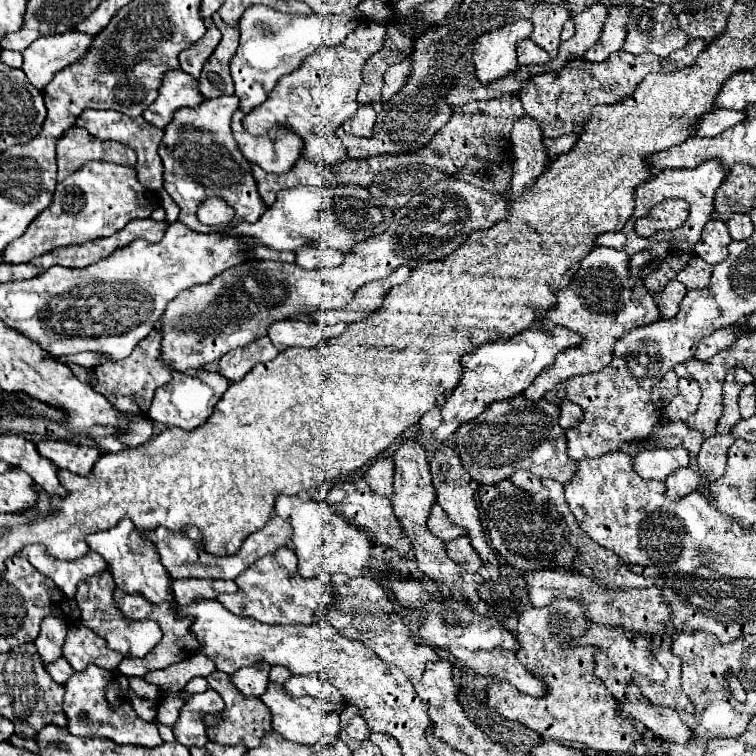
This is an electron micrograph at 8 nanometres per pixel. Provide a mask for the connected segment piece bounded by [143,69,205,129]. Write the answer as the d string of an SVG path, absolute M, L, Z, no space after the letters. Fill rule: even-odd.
M171 69L171 73L163 75L161 87L159 87L159 97L149 105L149 109L143 113L143 117L151 125L163 129L171 121L175 109L195 107L203 99L205 97L201 95L195 77L191 77L189 73L183 73L181 69Z

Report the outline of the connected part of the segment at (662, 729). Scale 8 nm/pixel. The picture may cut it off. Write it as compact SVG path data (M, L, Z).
M641 695L641 703L619 703L619 709L627 717L635 717L641 721L651 733L655 733L663 741L685 745L691 741L691 729L681 721L679 713L673 709L653 707L646 697Z

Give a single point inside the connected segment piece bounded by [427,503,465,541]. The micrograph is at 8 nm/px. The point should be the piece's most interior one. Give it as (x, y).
(438, 522)

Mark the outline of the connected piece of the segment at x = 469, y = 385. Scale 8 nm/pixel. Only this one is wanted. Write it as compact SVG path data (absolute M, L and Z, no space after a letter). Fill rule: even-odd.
M557 327L549 333L545 333L543 329L525 329L523 333L511 339L499 339L495 343L481 345L473 349L471 353L463 355L461 367L465 371L463 371L461 383L445 399L445 405L441 407L443 421L437 427L437 431L433 431L433 437L439 441L445 441L457 431L459 425L483 413L483 409L487 409L489 403L499 401L499 399L511 399L523 393L533 383L533 379L555 361L555 355L559 351L579 345L581 343L579 337L581 337L579 333L573 333L563 327Z

